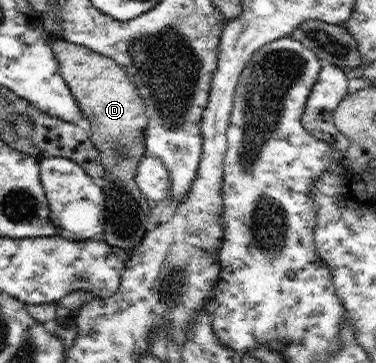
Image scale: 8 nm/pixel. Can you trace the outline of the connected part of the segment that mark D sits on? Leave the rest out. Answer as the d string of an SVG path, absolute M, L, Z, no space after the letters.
M63 38L53 43L60 73L91 127L90 139L100 152L104 166L105 230L101 238L109 246L132 250L143 240L153 203L141 192L136 183L136 168L145 156L145 133L148 118L145 103L138 88L131 82L116 61L87 47L73 44Z

